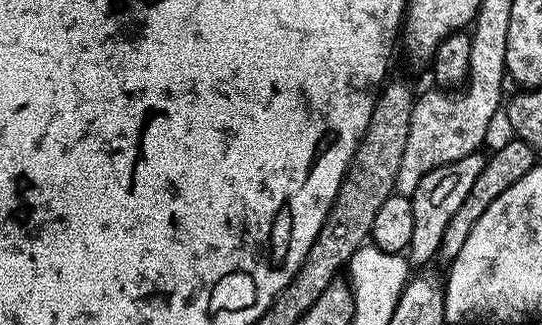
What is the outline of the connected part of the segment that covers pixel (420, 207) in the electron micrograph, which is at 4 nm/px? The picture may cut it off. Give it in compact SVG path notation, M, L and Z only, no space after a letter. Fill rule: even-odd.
M477 151L466 155L466 159L458 159L430 171L410 194L414 207L414 235L408 244L406 256L413 266L424 267L427 266L424 265L427 261L437 260L442 235L446 235L446 225L450 223L450 219L454 219L454 211L462 207L466 195L470 195L470 187L474 187L478 175L482 175L486 162L485 154L482 154L483 152Z

